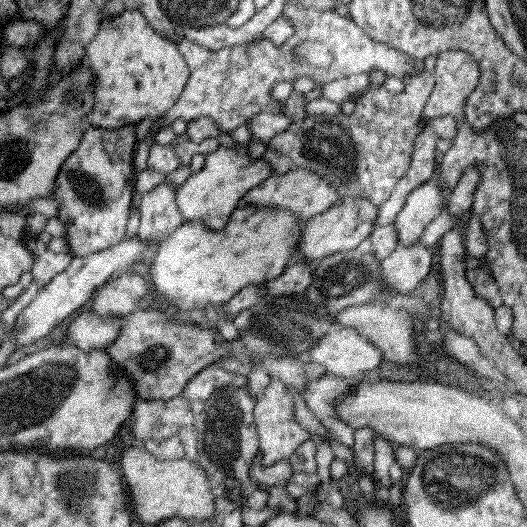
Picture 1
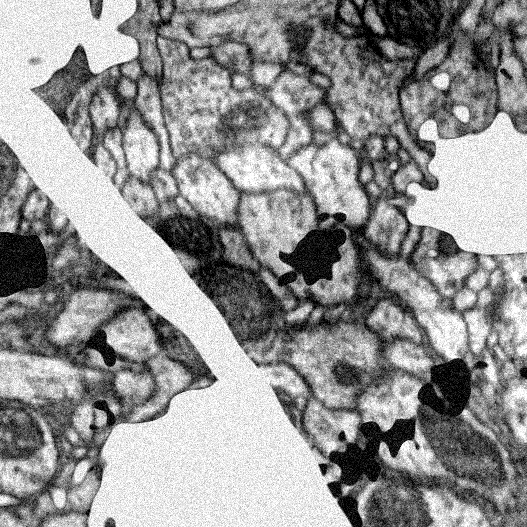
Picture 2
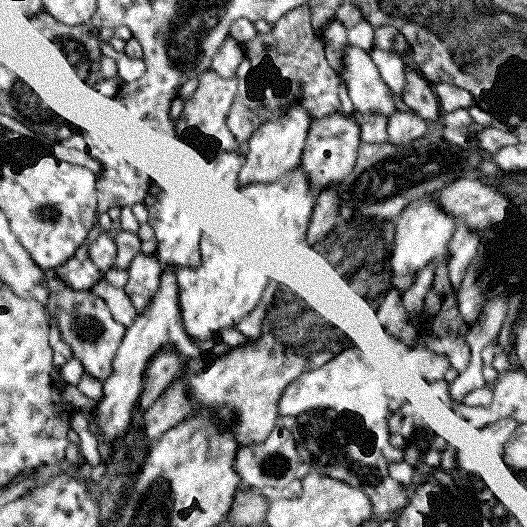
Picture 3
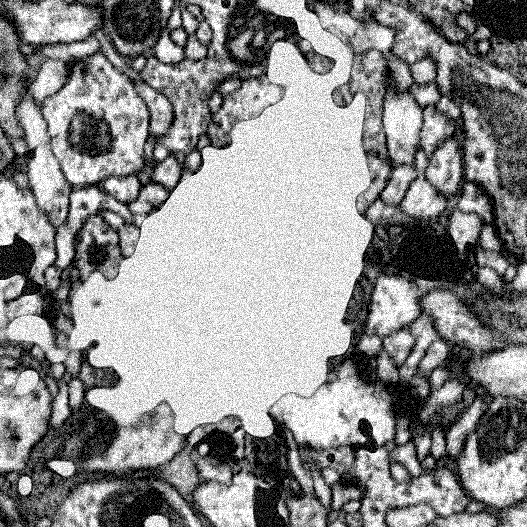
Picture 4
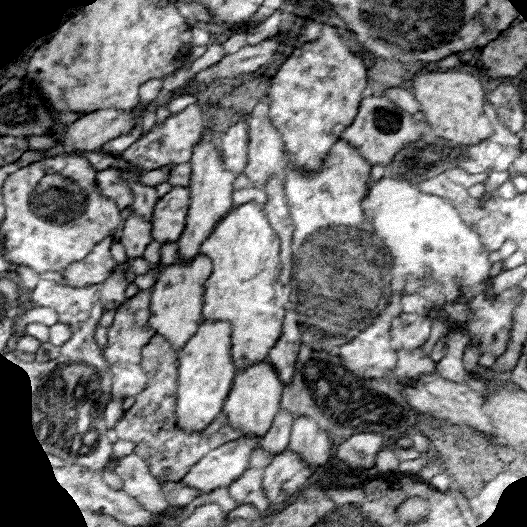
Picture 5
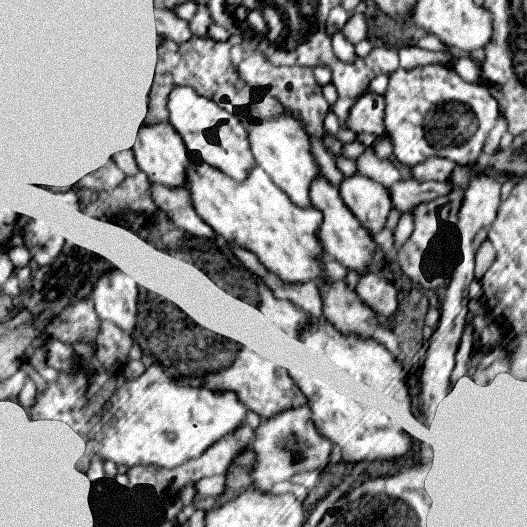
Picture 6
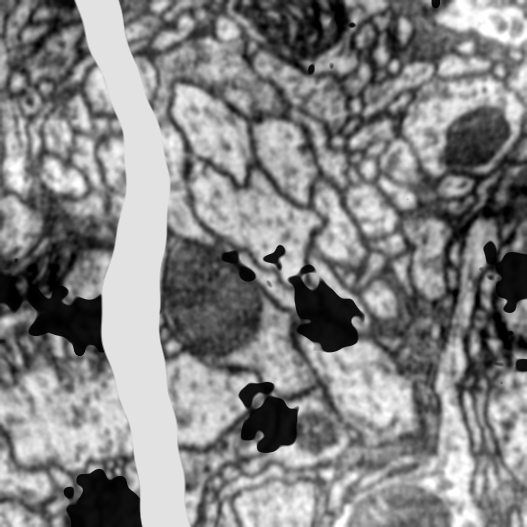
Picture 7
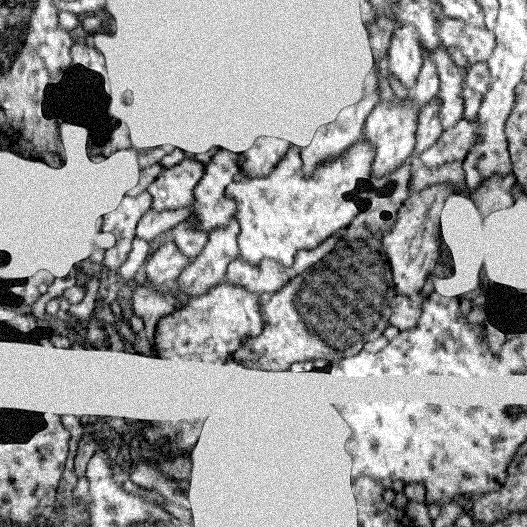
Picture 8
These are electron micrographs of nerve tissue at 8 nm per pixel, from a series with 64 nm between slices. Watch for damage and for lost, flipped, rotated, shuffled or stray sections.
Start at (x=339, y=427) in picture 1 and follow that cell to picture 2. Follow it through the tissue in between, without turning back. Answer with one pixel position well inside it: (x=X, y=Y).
(x=132, y=388)

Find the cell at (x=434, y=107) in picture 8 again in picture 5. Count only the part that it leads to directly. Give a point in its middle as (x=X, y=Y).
(x=276, y=439)

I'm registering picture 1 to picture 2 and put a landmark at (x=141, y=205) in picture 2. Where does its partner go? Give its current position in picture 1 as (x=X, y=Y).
(x=411, y=261)

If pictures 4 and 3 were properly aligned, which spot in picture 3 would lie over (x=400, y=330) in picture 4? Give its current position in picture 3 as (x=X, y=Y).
(x=441, y=244)

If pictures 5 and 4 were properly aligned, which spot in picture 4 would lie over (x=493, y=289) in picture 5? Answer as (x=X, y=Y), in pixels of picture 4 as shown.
(x=419, y=434)

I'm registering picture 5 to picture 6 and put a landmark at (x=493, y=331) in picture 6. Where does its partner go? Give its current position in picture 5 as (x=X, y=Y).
(x=195, y=39)

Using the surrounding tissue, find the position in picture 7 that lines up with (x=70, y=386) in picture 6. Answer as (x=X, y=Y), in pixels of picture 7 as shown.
(x=50, y=380)

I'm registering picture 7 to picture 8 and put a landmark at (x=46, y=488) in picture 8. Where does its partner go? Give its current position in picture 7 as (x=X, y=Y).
(x=509, y=454)

